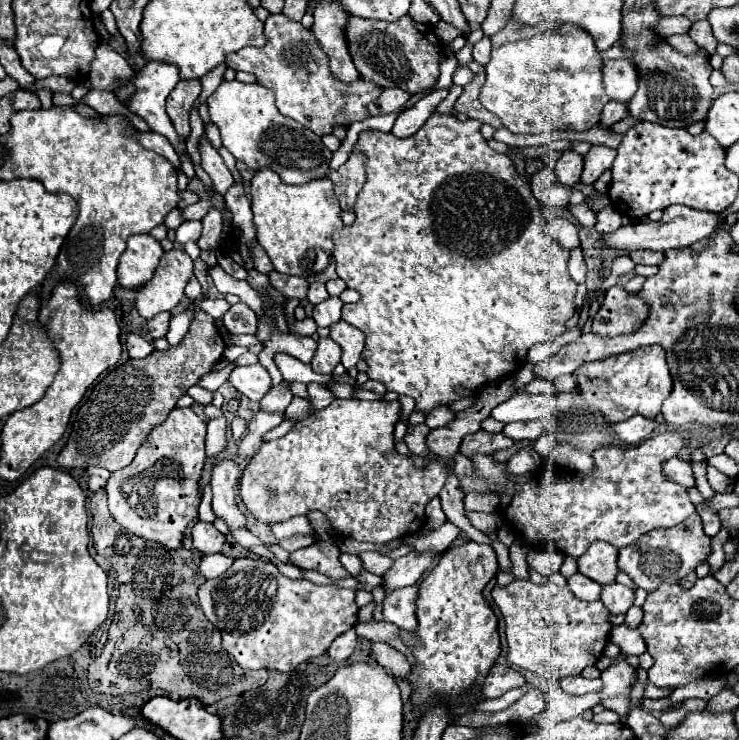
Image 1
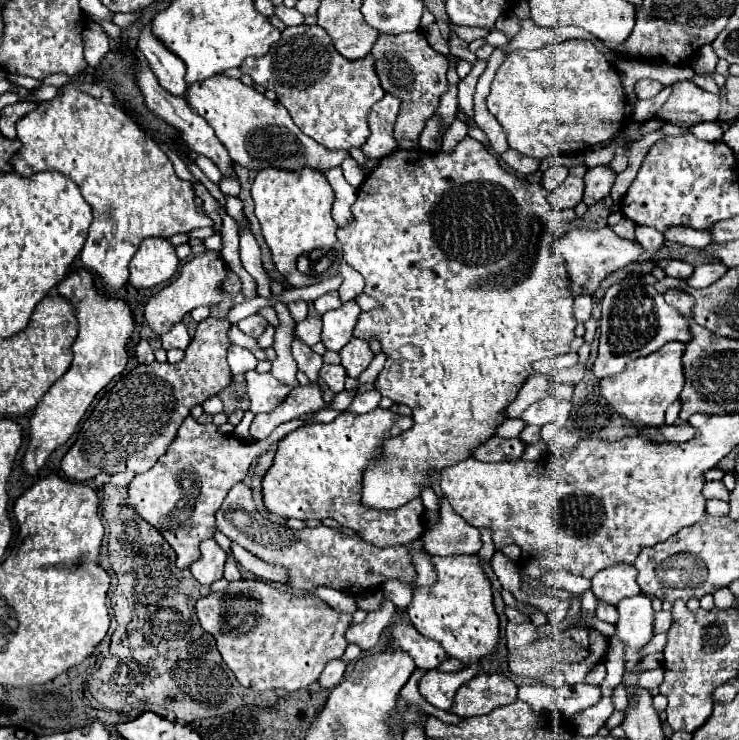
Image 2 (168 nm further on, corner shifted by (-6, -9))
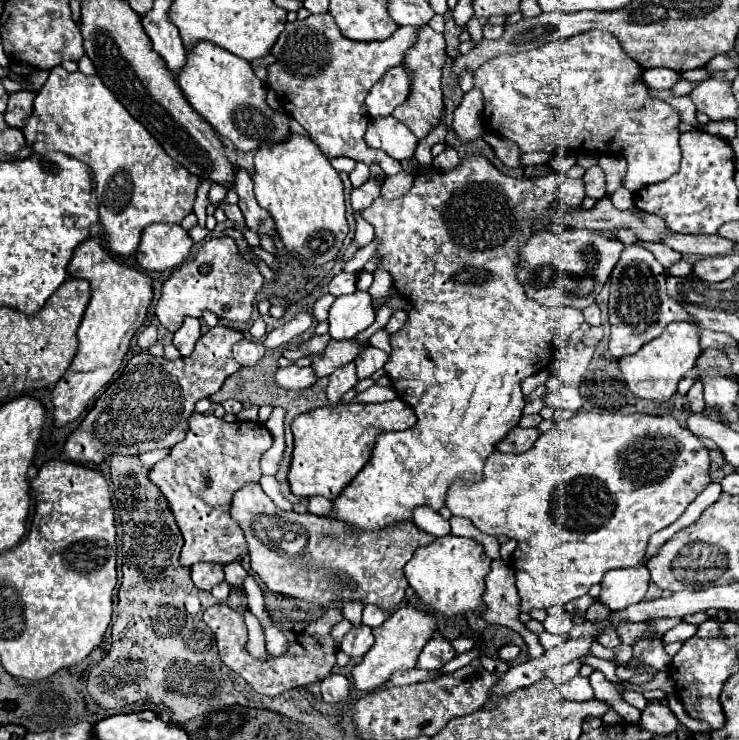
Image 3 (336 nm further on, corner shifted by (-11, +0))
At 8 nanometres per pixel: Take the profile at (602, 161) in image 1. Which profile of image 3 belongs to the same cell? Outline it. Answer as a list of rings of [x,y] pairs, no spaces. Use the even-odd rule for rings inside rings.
[[[599,165],[587,169],[583,181],[585,181],[585,193],[589,197],[593,197],[593,199],[605,197],[605,193],[607,193],[605,191],[605,173],[603,173],[603,169]]]

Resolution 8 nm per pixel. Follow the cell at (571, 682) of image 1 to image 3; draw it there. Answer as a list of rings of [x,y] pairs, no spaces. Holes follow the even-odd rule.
[[[581,675],[573,677],[573,679],[571,679],[569,683],[565,683],[559,691],[561,691],[561,695],[563,695],[565,699],[571,699],[571,701],[589,701],[589,699],[595,697],[589,679],[587,679],[587,677],[581,677]]]

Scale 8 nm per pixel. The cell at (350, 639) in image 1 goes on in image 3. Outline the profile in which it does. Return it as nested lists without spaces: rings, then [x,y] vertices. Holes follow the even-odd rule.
[[[335,673],[325,677],[321,681],[321,695],[329,703],[337,703],[337,701],[347,699],[347,695],[349,695],[349,681],[347,681],[347,677],[335,675]]]

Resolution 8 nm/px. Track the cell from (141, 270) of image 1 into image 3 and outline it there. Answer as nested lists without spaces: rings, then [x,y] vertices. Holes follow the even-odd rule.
[[[153,223],[143,229],[135,257],[145,271],[167,271],[187,259],[191,245],[193,241],[181,225]]]

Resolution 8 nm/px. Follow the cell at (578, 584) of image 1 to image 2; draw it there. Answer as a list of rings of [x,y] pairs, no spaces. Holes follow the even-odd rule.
[[[598,602],[598,608],[596,608],[596,616],[604,622],[610,622],[610,624],[616,624],[618,622],[618,610],[610,604],[602,604]]]

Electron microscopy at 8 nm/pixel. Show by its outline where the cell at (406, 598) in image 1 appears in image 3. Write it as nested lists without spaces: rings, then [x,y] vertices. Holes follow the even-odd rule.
[[[431,637],[427,641],[427,645],[423,647],[417,667],[421,669],[441,669],[449,659],[453,659],[457,653],[453,649],[453,645],[447,639],[437,639]]]

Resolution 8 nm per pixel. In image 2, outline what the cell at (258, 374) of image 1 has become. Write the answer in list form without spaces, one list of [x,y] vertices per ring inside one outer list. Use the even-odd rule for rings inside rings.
[[[250,370],[250,372],[246,372],[246,382],[248,382],[250,410],[254,414],[272,412],[280,402],[286,400],[286,396],[292,390],[292,386],[282,384],[270,372],[268,374],[260,374],[256,370]]]

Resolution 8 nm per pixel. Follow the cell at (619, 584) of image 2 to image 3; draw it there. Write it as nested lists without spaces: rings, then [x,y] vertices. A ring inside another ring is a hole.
[[[623,567],[623,569],[611,569],[601,581],[601,595],[599,599],[613,611],[625,609],[633,603],[639,603],[649,585],[647,567]]]

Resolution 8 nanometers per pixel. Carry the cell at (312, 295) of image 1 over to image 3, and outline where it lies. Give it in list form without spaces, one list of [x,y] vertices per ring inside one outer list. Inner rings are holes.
[[[339,273],[329,283],[329,293],[335,297],[353,293],[353,291],[355,291],[355,273]]]

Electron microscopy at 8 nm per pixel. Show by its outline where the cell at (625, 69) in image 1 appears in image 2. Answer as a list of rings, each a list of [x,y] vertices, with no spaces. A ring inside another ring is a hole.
[[[640,80],[636,84],[636,96],[638,98],[654,98],[662,88],[664,86],[660,82],[656,82],[656,80]]]

